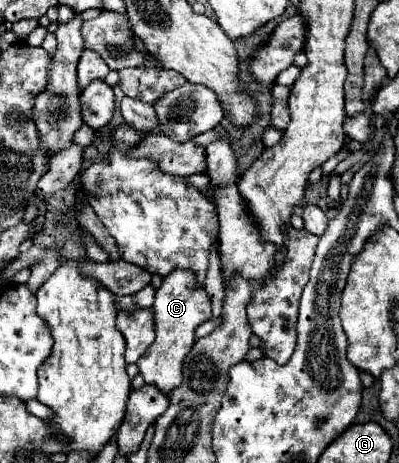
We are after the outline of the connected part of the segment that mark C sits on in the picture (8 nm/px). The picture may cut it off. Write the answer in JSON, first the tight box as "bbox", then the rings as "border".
{"bbox":[137,270,211,394],"border":[[[175,270],[161,288],[155,292],[155,304],[153,304],[153,322],[155,322],[155,342],[149,346],[149,350],[139,358],[137,366],[141,370],[141,376],[145,378],[145,384],[157,386],[163,394],[169,394],[173,388],[181,386],[183,382],[183,360],[189,354],[193,342],[195,342],[195,330],[199,324],[211,318],[211,300],[205,290],[193,290],[189,286],[193,282],[193,274],[185,270]]]}

